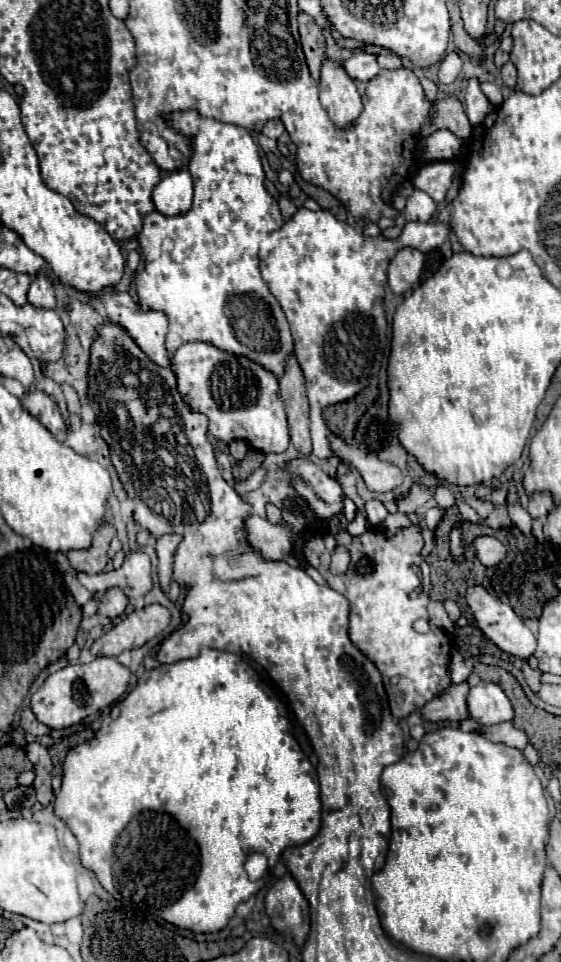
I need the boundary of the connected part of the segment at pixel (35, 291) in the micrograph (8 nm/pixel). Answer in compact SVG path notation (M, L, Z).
M41 270L35 282L29 286L27 302L37 308L55 308L55 290L51 286L47 270Z

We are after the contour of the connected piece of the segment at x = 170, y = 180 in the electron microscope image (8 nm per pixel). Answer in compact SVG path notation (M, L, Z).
M177 170L167 174L153 190L155 208L161 214L177 216L185 214L193 202L193 180L187 170Z

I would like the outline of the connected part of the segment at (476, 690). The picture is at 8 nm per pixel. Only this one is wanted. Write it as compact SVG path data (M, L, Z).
M479 682L467 696L469 716L481 726L493 726L509 722L513 718L513 706L505 692L493 682Z

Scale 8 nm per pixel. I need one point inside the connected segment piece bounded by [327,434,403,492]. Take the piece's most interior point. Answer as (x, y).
(379, 476)

